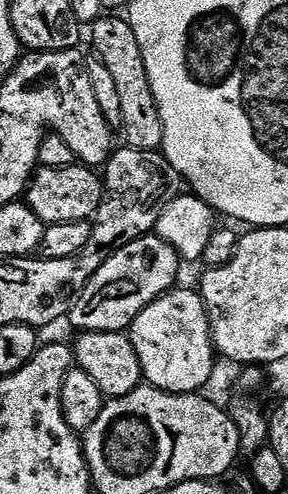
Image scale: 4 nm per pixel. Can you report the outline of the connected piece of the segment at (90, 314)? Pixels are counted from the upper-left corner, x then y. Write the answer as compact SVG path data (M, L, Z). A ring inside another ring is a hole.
M154 235L138 237L101 263L93 279L89 279L89 283L71 304L69 322L75 331L84 333L121 333L130 330L135 316L176 284L179 265L181 258L173 247L169 247L169 243Z

